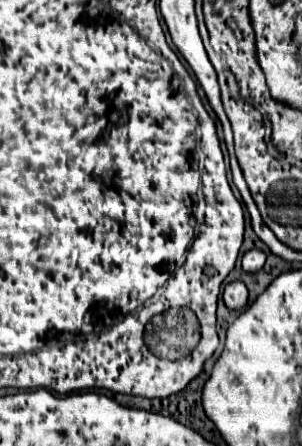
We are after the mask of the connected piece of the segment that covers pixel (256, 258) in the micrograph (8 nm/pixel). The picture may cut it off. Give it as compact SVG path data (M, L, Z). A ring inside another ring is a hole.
M250 249L250 251L242 257L242 267L244 267L244 271L254 273L254 271L262 269L264 261L266 261L266 255L264 255L260 249Z

